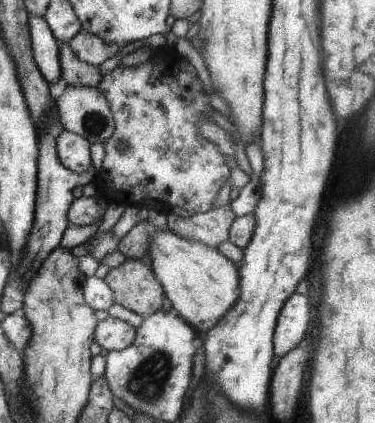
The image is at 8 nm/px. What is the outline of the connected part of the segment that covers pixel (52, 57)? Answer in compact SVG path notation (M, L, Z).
M29 16L27 29L29 29L29 45L39 73L47 83L57 83L61 78L61 67L55 37L51 35L51 30L42 17Z

